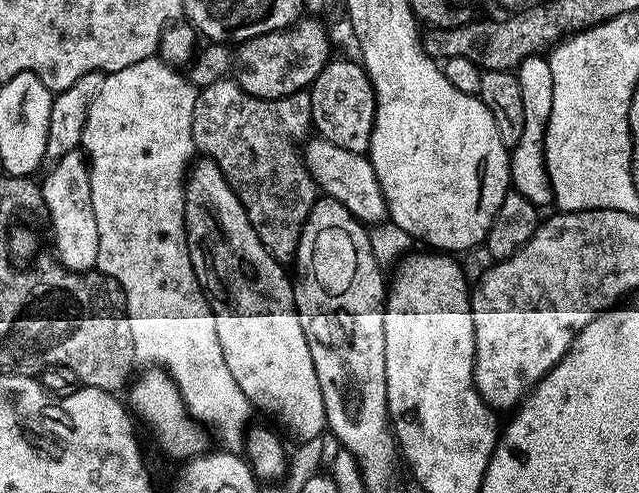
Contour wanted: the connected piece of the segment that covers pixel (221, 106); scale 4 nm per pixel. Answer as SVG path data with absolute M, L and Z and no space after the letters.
M226 76L199 89L194 109L195 151L217 164L236 192L260 244L283 264L293 263L302 225L320 197L301 153L296 146L294 150L294 142L301 143L311 133L311 116L309 89L283 98L257 98Z

